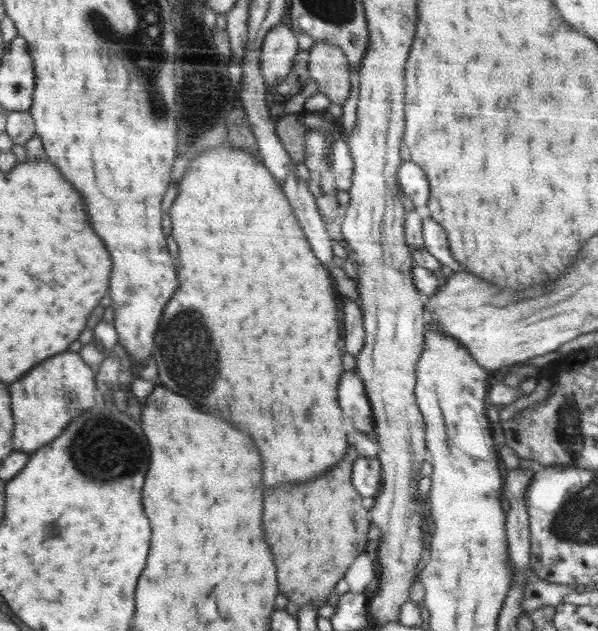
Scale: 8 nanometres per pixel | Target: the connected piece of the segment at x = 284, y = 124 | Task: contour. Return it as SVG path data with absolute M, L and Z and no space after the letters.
M303 109L302 112L286 114L275 122L277 137L295 164L304 162L304 158L306 158L306 153L304 153L306 150L305 134L309 128L299 123L297 117L306 111Z

